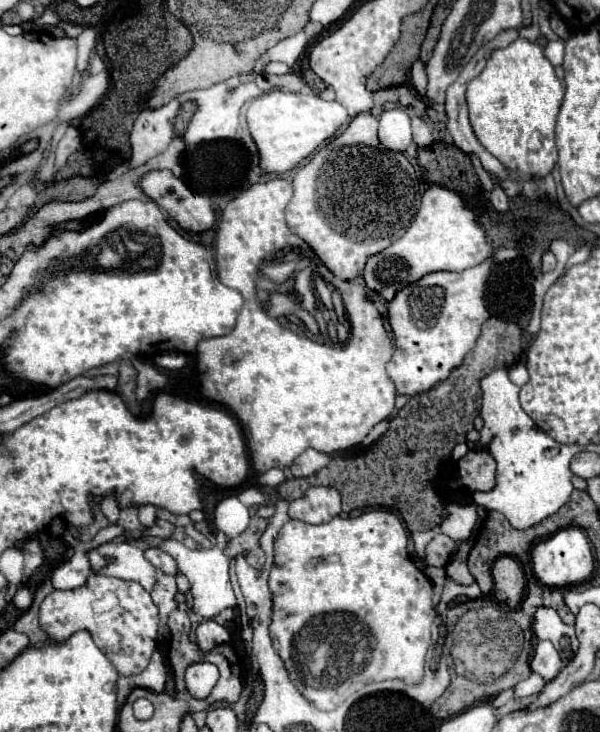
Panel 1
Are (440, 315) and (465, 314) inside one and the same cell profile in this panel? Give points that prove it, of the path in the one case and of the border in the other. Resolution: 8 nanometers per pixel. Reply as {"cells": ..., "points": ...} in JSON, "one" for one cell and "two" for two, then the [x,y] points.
{"cells":"one","points":[[462,304]]}

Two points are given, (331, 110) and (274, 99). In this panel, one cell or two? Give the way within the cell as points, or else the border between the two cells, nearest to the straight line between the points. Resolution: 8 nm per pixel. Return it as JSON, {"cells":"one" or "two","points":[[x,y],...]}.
{"cells":"one","points":[[299,111]]}

